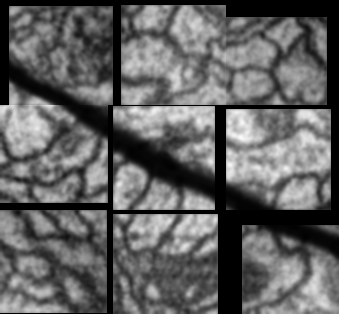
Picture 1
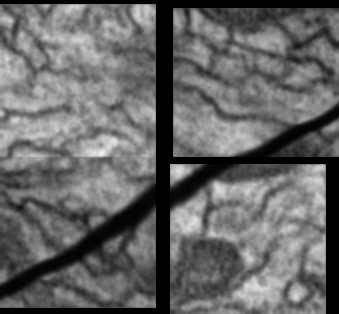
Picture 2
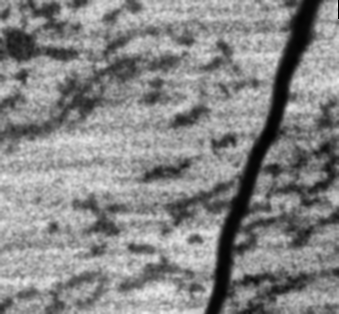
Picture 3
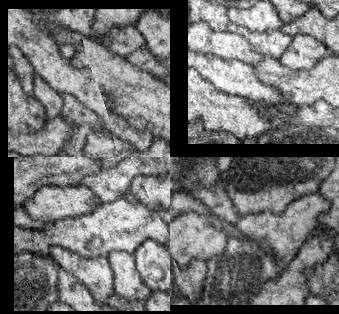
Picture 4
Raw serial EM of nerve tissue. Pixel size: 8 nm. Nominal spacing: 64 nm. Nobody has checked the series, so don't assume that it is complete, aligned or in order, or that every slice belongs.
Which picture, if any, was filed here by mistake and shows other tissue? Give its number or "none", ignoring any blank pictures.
3

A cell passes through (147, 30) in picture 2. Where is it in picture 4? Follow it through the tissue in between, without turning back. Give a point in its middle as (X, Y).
(162, 35)

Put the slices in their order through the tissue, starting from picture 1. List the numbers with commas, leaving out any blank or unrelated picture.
1, 2, 4

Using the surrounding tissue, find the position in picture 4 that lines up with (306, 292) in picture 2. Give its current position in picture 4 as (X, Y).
(325, 298)

